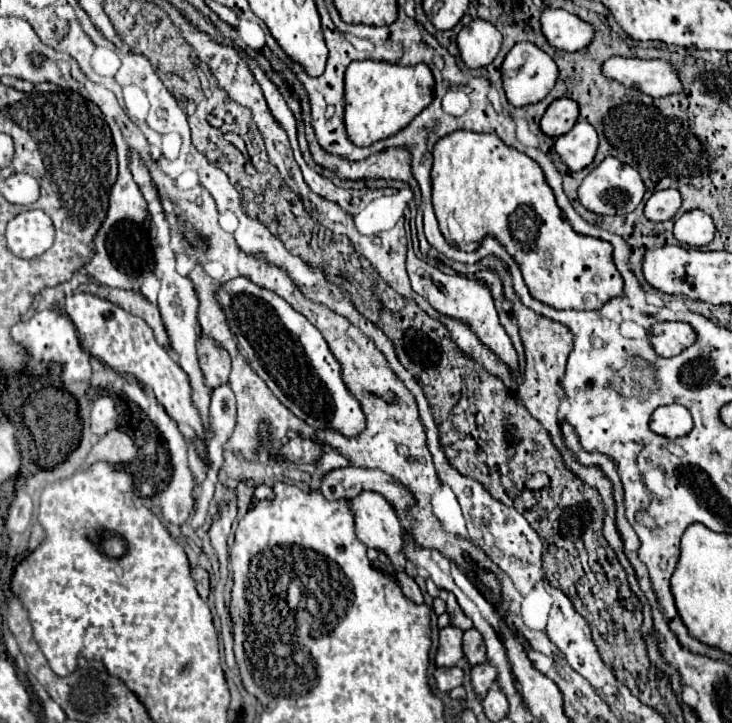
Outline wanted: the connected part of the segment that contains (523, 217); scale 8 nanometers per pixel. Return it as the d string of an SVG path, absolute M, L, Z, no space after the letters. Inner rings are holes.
M454 131L434 145L432 203L446 239L450 239L446 221L450 213L464 231L464 251L474 251L484 235L494 235L518 261L532 297L554 309L600 309L610 299L624 297L624 279L614 265L612 243L590 235L578 235L564 219L542 175L542 167L528 155L514 151L514 147L506 147L506 143L492 133Z

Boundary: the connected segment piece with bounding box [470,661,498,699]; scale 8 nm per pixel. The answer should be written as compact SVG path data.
M486 661L486 663L480 663L480 665L472 667L472 673L470 673L470 675L472 675L472 685L474 685L478 697L484 699L486 691L490 689L492 681L496 679L498 671L496 671L496 667L494 667L490 661Z

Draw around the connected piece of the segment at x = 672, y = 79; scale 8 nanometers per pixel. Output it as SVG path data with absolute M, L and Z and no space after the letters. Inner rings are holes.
M612 57L602 65L602 71L606 77L626 87L636 87L650 97L666 97L684 91L678 71L664 59Z

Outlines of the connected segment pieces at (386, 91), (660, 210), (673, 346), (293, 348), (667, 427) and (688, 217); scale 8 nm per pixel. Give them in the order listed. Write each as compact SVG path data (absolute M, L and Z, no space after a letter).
M354 61L346 69L346 107L344 123L350 141L356 145L372 145L380 139L396 135L434 99L434 75L430 67L398 65L386 61Z
M664 189L664 191L656 191L644 207L644 215L650 221L668 221L674 219L674 215L678 213L682 205L682 197L676 189Z
M656 323L650 329L650 343L660 357L674 357L694 345L696 331L688 323Z
M246 277L222 283L218 301L250 367L286 409L314 429L332 429L346 437L358 437L366 429L366 415L358 399L342 383L342 365L334 359L322 333L302 313L294 311L278 293L250 283Z
M682 405L658 407L652 413L652 419L650 419L650 429L654 433L658 433L658 435L668 437L668 439L676 439L676 437L688 435L692 431L692 427L694 427L692 415Z
M700 209L686 211L674 221L674 237L694 247L706 247L714 239L714 233L716 227L712 217Z

